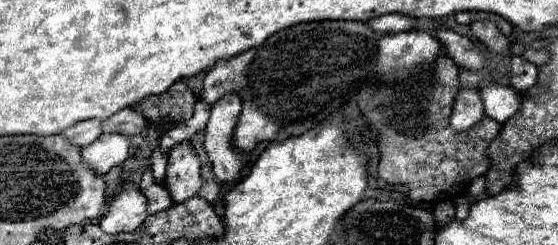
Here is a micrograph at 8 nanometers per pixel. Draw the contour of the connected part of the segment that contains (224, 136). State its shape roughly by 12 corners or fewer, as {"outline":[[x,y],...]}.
{"outline":[[226,95],[204,131],[218,183],[238,183],[244,157],[232,147],[242,101]]}

